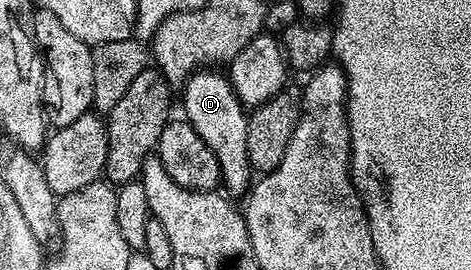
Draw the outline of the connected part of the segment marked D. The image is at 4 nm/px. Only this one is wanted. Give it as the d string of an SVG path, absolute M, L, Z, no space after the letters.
M206 67L191 74L184 83L181 93L181 105L185 108L184 120L199 135L215 157L221 172L221 185L224 192L244 194L251 185L251 170L247 159L247 116L246 106L235 95L228 76L224 72Z

